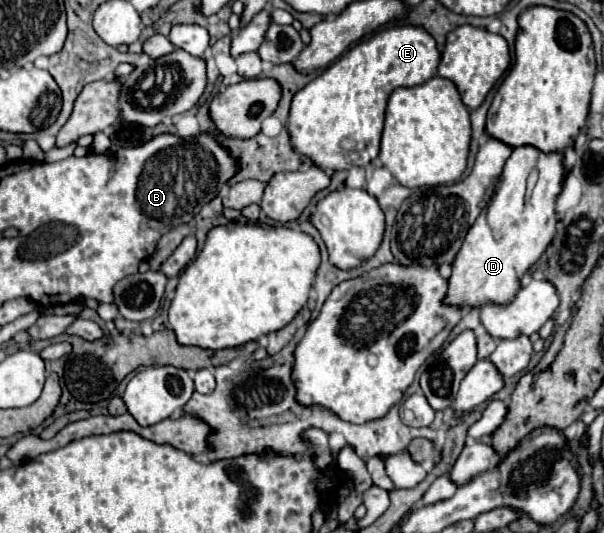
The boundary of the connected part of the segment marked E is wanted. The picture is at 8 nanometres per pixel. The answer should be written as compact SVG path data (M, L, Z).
M395 25L345 51L313 81L295 93L287 131L295 151L313 159L325 171L349 169L369 145L379 149L387 99L397 87L413 87L437 73L441 53L435 39L417 25Z

